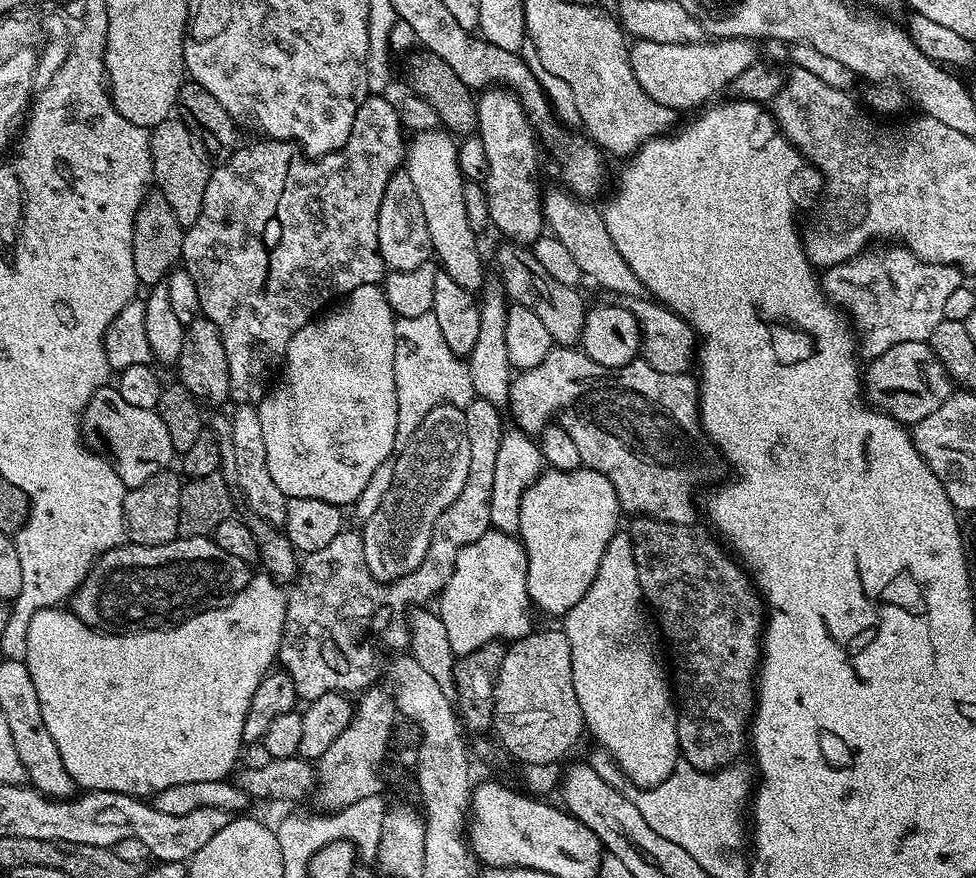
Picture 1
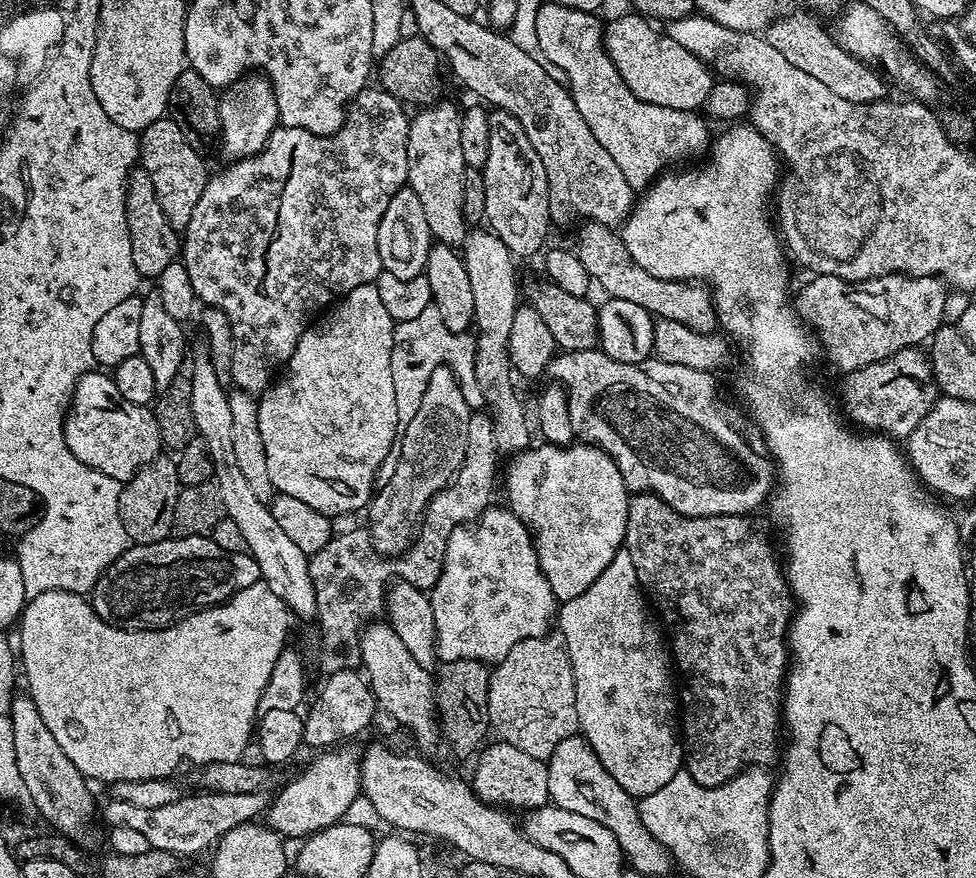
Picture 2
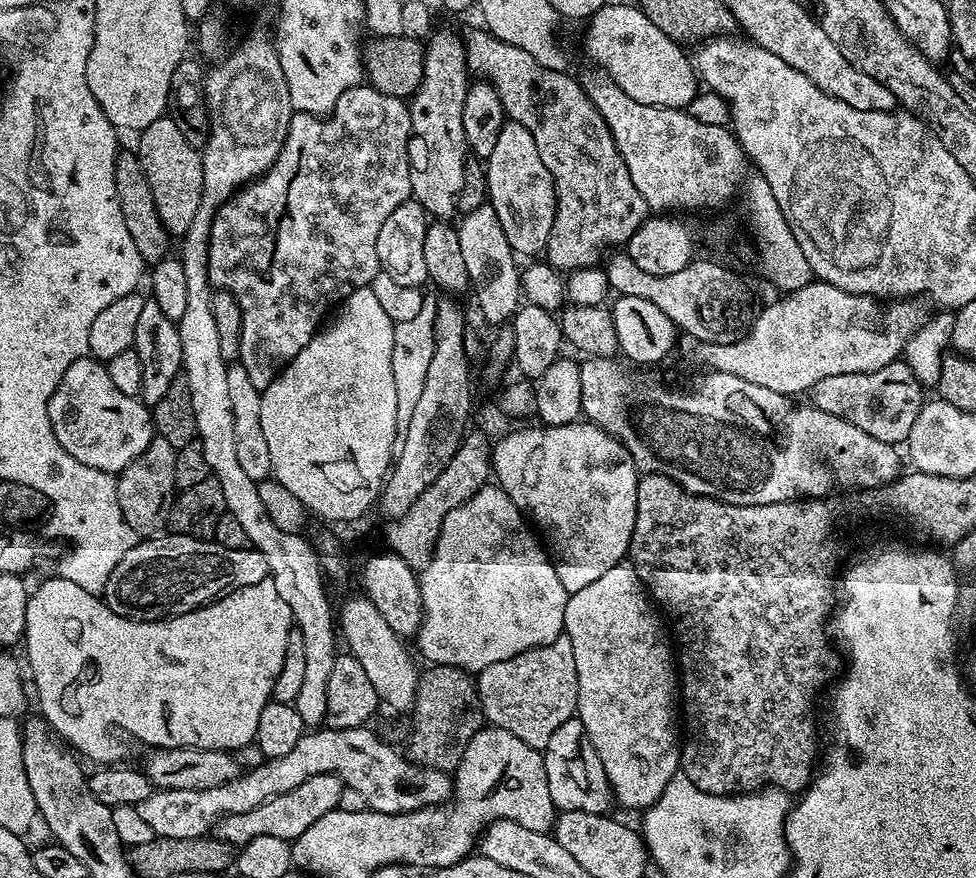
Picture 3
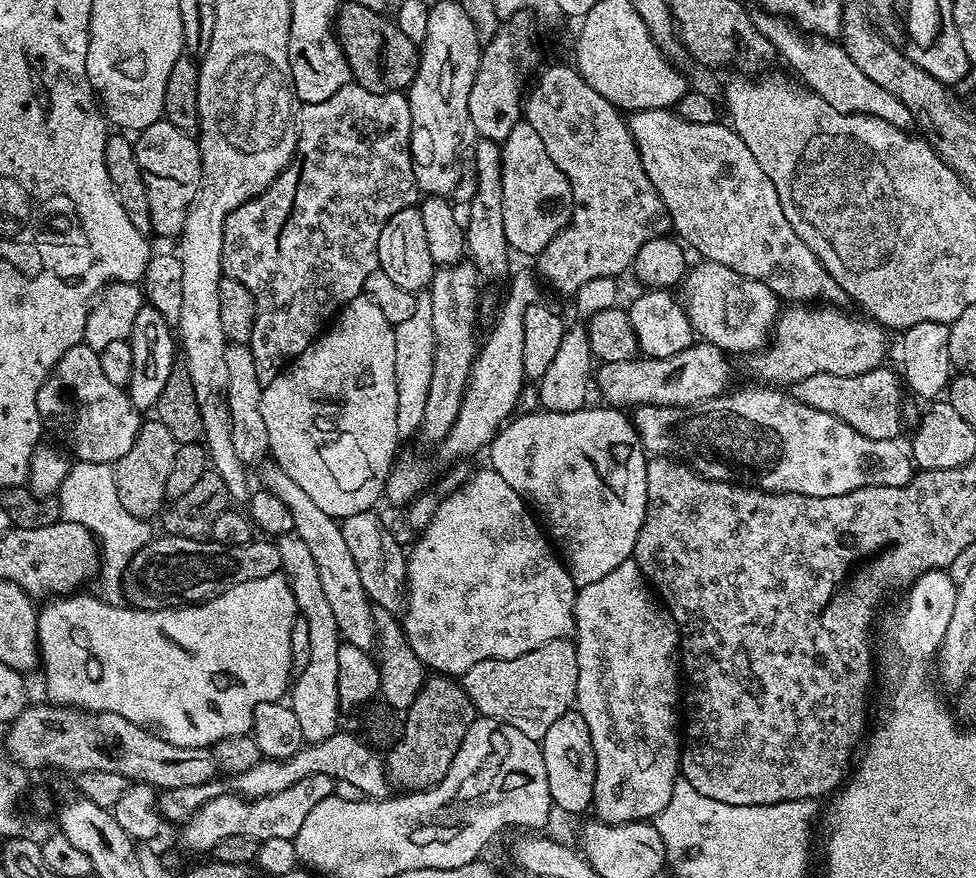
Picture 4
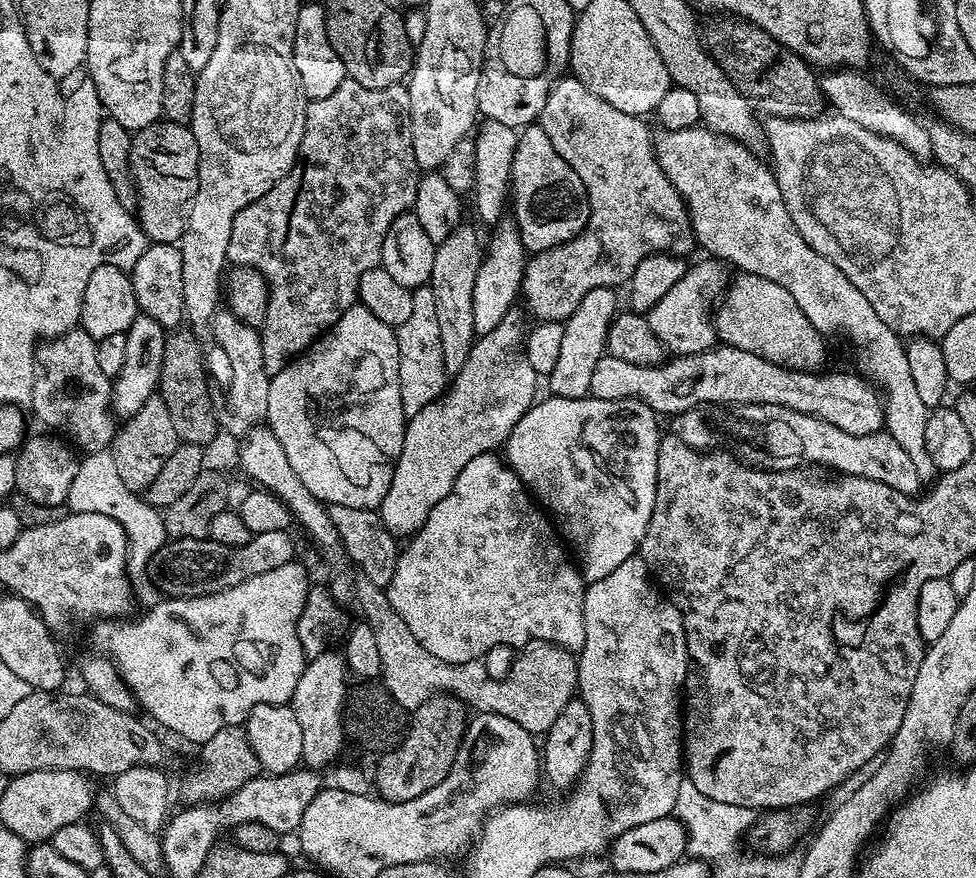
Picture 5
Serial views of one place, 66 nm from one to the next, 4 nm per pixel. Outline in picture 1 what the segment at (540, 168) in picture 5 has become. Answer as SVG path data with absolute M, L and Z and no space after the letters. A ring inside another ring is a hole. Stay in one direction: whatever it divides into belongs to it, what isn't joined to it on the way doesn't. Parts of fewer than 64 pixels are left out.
M493 86L479 93L476 102L478 134L486 146L488 174L484 177L484 193L488 195L488 218L491 227L504 235L505 241L532 246L545 231L542 187L536 181L538 137L528 122L520 99L503 86Z

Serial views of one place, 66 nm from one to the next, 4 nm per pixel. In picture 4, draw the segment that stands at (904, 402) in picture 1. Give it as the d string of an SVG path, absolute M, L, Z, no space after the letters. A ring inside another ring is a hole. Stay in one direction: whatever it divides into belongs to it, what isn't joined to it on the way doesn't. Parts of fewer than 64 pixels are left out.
M888 366L853 376L810 374L810 378L802 378L791 385L790 394L806 406L814 406L814 410L822 410L822 414L830 414L846 422L846 426L858 430L858 434L866 434L866 438L895 440L901 435L900 411L904 408L906 388L901 373L896 370L891 372Z

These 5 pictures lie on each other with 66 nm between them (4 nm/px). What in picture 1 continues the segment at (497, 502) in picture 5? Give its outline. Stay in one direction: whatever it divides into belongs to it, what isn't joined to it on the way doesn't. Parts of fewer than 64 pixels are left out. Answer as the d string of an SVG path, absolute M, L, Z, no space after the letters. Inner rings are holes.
M489 530L482 534L482 538L470 542L456 556L454 574L450 574L450 582L446 582L441 590L439 604L438 615L442 618L442 626L446 626L450 646L457 656L465 656L493 642L511 642L528 635L534 628L534 605L528 592L528 556L524 552L523 544L515 535L495 530Z

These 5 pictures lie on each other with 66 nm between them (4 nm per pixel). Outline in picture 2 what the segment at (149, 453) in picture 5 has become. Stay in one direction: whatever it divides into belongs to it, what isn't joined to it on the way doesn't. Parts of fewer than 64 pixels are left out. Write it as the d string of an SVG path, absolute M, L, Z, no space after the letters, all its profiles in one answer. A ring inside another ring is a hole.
M167 455L155 456L121 487L118 510L122 526L132 544L153 544L173 535L174 506L178 506L178 494L182 485L176 460Z

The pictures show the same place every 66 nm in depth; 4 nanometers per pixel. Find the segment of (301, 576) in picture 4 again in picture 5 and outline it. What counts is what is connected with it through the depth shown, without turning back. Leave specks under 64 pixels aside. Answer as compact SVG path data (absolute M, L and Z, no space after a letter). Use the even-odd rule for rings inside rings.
M329 650L311 657L305 663L304 672L298 678L298 686L294 686L290 707L302 729L303 763L313 770L327 769L333 763L331 760L339 754L340 747L346 744L342 715L346 703L344 674L346 665L343 655L339 651Z

